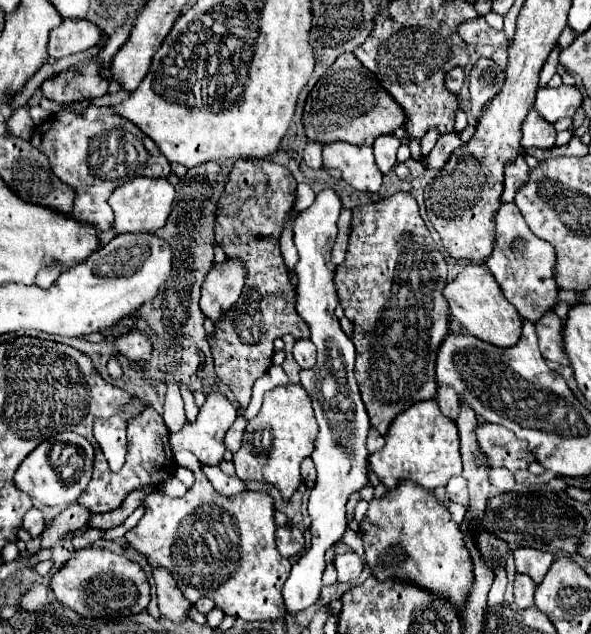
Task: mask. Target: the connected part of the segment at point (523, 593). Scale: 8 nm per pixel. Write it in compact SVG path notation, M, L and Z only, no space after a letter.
M517 573L517 575L515 575L513 593L515 593L515 603L517 603L519 609L531 607L531 605L533 605L533 593L535 593L535 583L533 583L533 579L527 577L527 575Z

